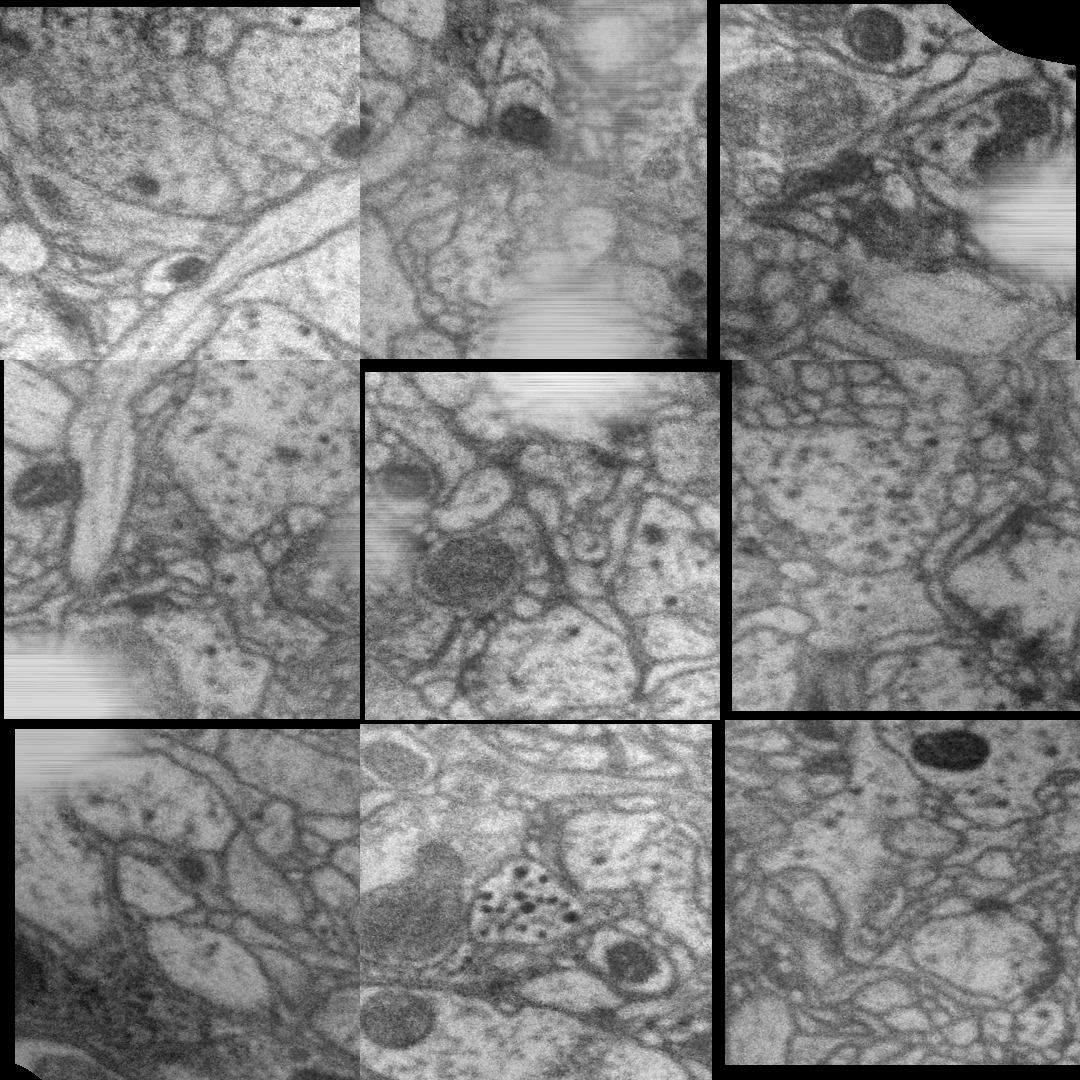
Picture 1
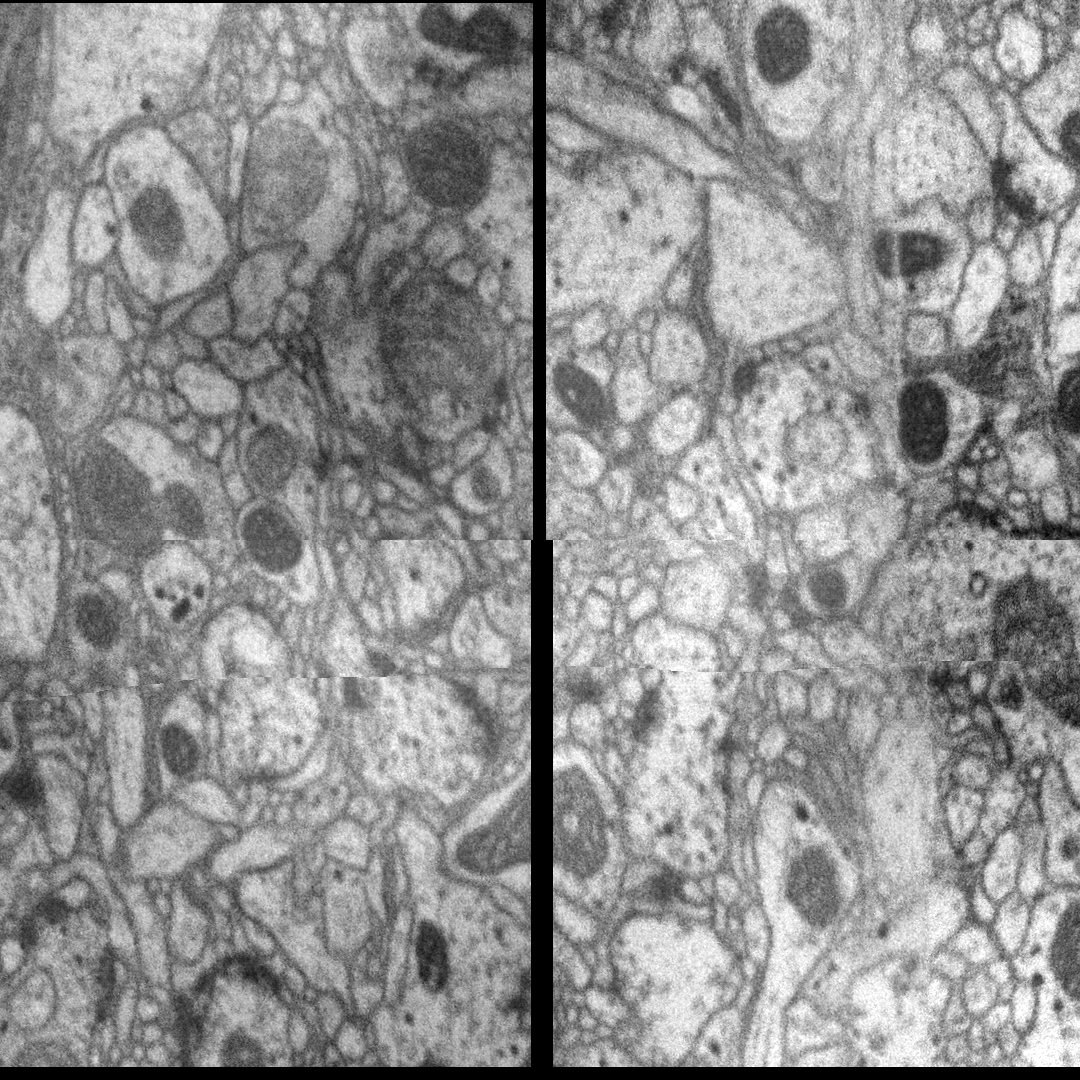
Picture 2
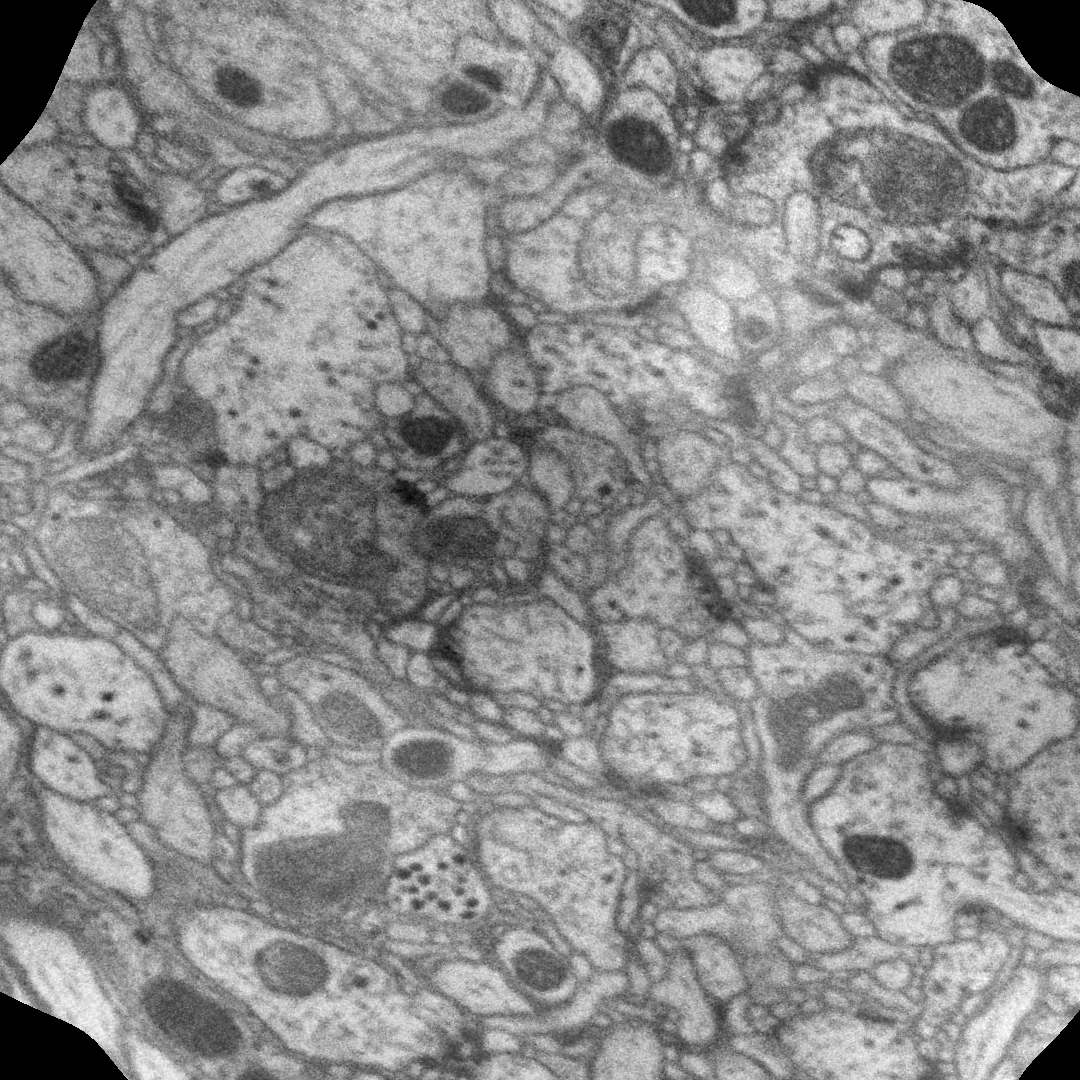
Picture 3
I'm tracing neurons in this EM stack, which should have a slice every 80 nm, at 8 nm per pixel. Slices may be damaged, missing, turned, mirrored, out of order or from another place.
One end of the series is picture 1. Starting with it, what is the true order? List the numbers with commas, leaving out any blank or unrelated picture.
1, 3, 2

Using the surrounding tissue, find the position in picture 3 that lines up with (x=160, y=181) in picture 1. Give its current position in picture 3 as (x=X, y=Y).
(x=260, y=93)

